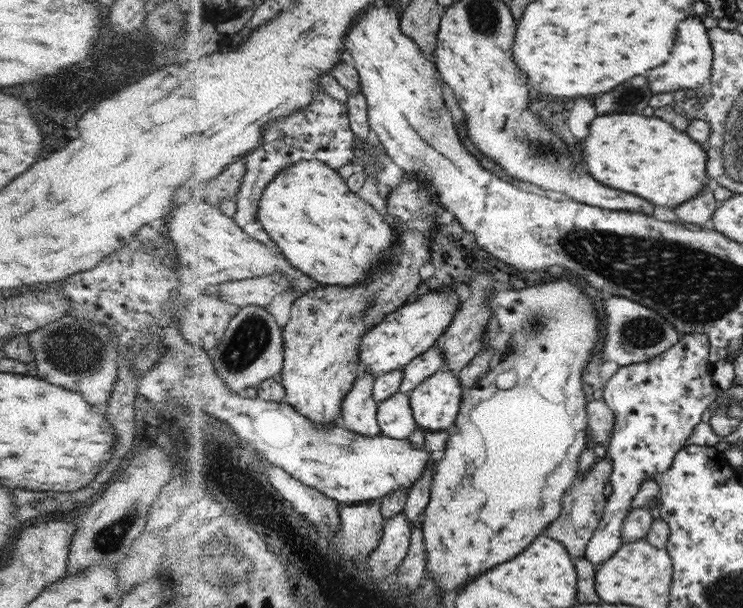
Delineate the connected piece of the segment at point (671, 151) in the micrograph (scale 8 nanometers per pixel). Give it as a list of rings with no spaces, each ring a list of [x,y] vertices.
[[[606,114],[590,126],[590,138],[584,140],[584,162],[594,178],[616,190],[640,194],[656,206],[674,208],[698,196],[708,184],[706,150],[691,135],[678,132],[659,117],[640,114]]]

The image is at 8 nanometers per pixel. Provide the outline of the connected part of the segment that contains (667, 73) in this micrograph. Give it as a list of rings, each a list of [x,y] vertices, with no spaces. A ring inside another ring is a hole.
[[[698,16],[688,18],[688,20],[684,20],[684,24],[680,24],[671,56],[663,65],[652,69],[650,71],[652,74],[647,73],[648,86],[653,95],[660,94],[660,92],[678,92],[682,88],[686,88],[690,95],[693,95],[708,87],[711,68],[714,64],[714,50],[710,48],[711,40],[708,40],[708,35],[703,21]]]

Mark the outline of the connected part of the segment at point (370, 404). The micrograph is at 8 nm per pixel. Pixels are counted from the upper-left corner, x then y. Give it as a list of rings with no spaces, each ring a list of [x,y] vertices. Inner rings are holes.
[[[365,372],[345,399],[343,412],[348,429],[374,438],[383,434],[379,420],[381,403],[374,398],[376,379],[378,376]]]

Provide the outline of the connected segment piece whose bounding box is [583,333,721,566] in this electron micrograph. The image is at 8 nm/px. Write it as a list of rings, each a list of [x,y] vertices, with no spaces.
[[[685,334],[672,348],[652,358],[652,361],[620,367],[604,387],[603,400],[615,415],[614,430],[605,444],[606,456],[612,463],[609,480],[612,494],[607,498],[599,527],[594,531],[583,556],[595,566],[610,560],[620,549],[624,520],[629,516],[631,503],[635,500],[636,493],[640,492],[644,480],[652,478],[654,473],[664,473],[671,468],[676,453],[680,452],[686,440],[692,436],[694,426],[700,424],[702,414],[712,404],[712,398],[716,400],[721,388],[716,388],[715,380],[712,379],[714,372],[708,364],[710,359],[711,343],[708,342],[706,334]]]

